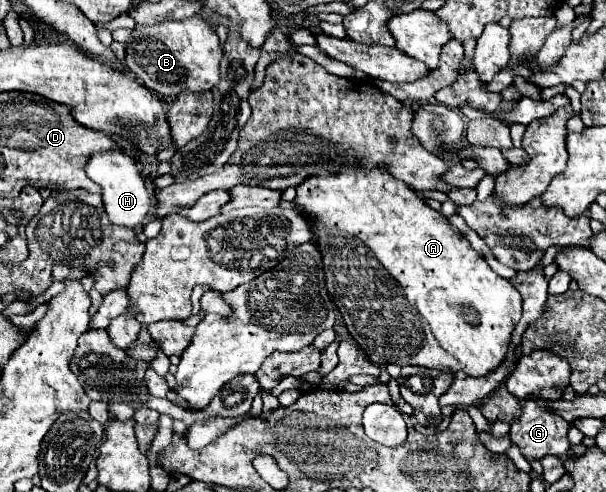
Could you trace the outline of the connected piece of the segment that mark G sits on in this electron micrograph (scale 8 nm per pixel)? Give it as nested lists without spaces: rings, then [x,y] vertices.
[[[526,398],[520,404],[520,418],[512,422],[510,440],[516,444],[528,462],[540,460],[546,454],[564,456],[570,448],[566,438],[568,422],[558,414],[548,412],[536,398]]]

